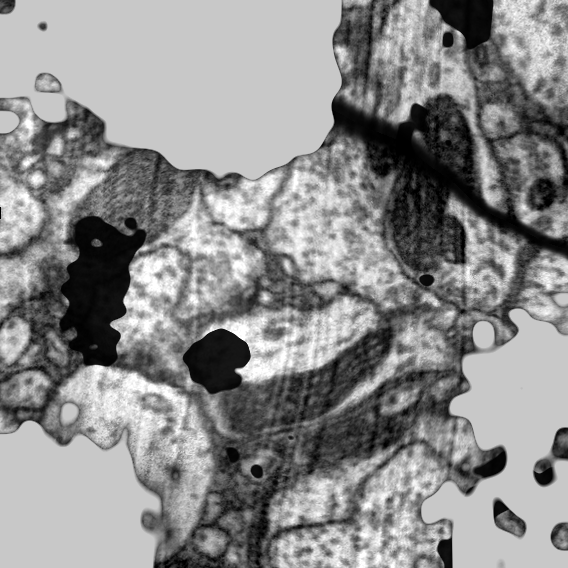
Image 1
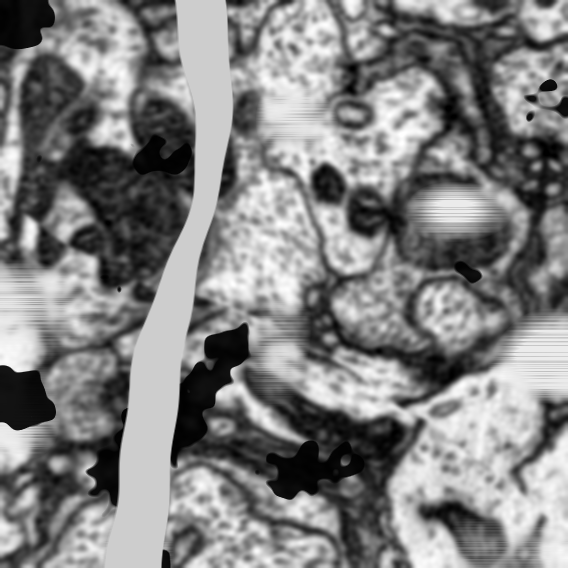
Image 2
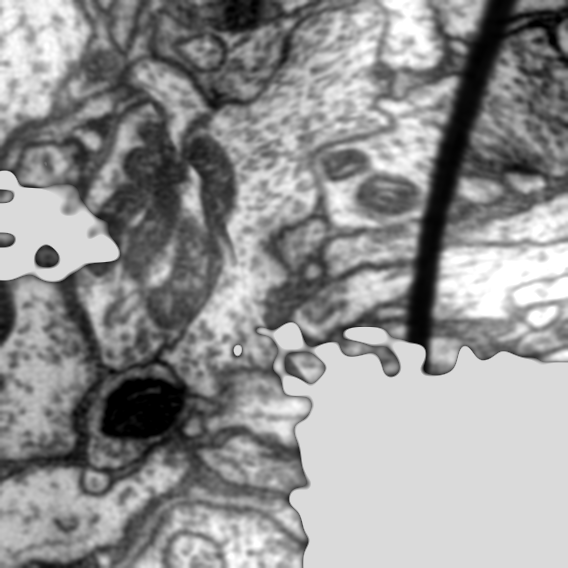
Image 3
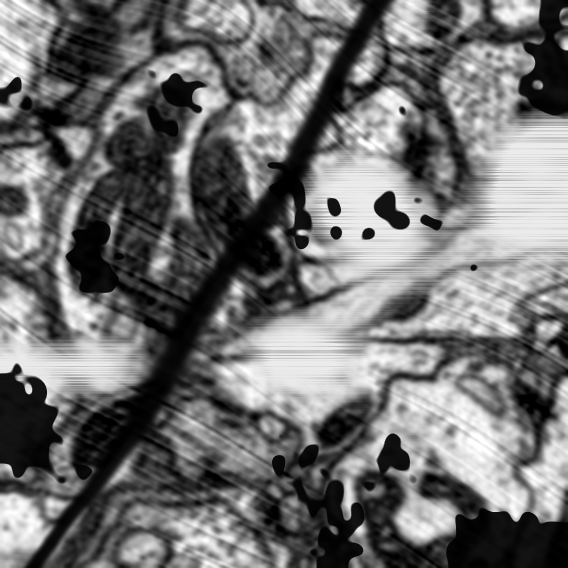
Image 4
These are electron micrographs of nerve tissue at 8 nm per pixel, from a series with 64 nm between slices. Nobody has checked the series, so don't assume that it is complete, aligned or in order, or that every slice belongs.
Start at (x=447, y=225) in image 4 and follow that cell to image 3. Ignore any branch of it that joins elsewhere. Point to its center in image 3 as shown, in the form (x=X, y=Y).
(x=480, y=190)

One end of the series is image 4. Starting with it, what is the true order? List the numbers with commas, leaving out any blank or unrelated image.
4, 3, 2, 1

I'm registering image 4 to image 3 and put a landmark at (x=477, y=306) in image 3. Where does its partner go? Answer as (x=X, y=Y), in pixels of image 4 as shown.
(x=490, y=322)

